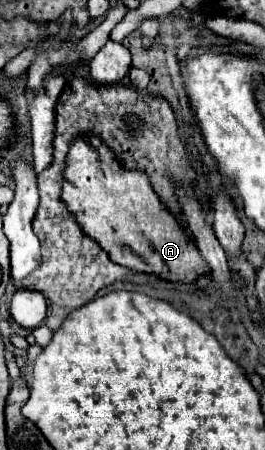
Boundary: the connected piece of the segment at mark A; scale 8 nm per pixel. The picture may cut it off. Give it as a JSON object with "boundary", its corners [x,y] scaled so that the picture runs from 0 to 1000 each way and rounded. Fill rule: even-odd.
{"boundary":[[[291,309],[253,344],[253,380],[238,402],[238,429],[230,442],[253,451],[268,473],[291,482],[313,518],[374,536],[374,544],[411,562],[419,580],[464,593],[487,593],[502,602],[532,607],[585,607],[608,620],[675,624],[675,629],[736,629],[751,611],[789,607],[781,589],[766,584],[766,571],[751,567],[736,540],[713,531],[713,522],[668,500],[653,478],[608,456],[600,438],[562,411],[562,398],[547,384],[517,380],[472,380],[426,349],[426,336],[389,318],[358,313],[336,318],[328,309]]]}

